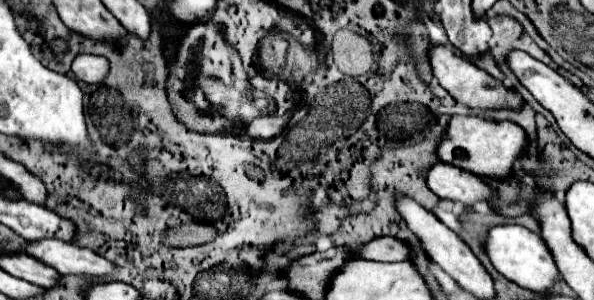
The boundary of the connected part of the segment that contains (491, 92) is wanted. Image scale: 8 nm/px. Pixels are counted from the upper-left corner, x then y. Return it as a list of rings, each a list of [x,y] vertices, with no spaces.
[[[432,45],[428,49],[428,59],[430,59],[430,65],[432,65],[432,75],[462,105],[480,107],[480,109],[520,109],[524,105],[524,101],[518,93],[512,93],[510,89],[506,89],[502,85],[496,87],[494,79],[486,71],[478,69],[474,63],[466,61],[464,57],[458,57],[452,47]]]

